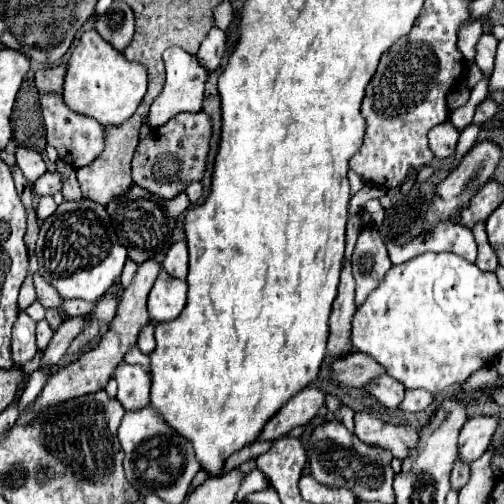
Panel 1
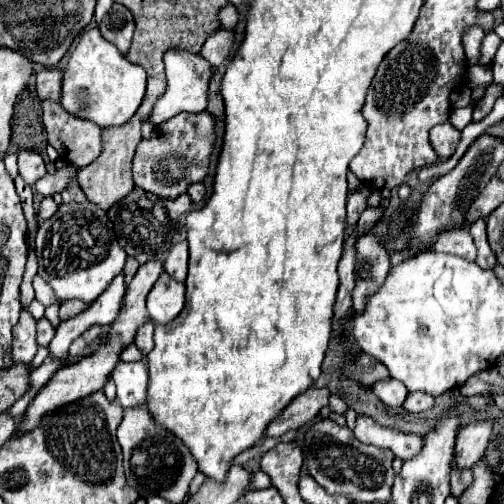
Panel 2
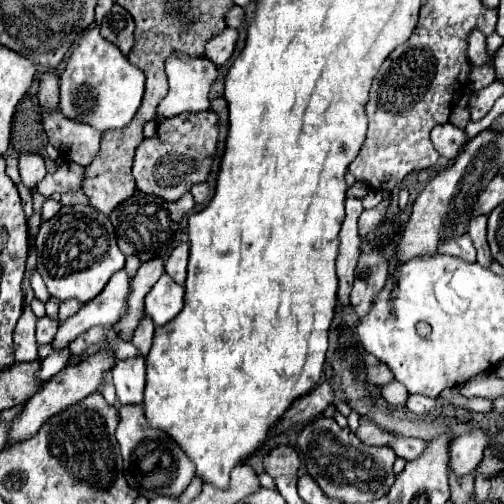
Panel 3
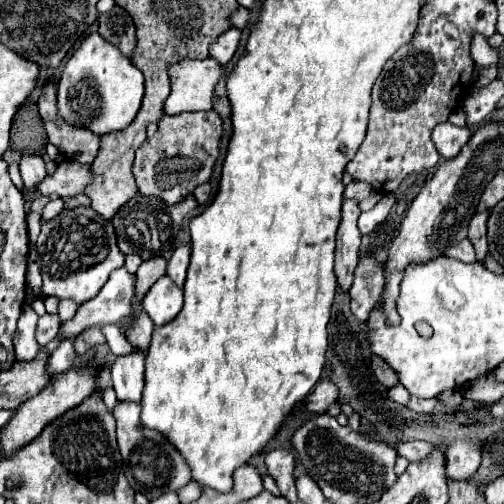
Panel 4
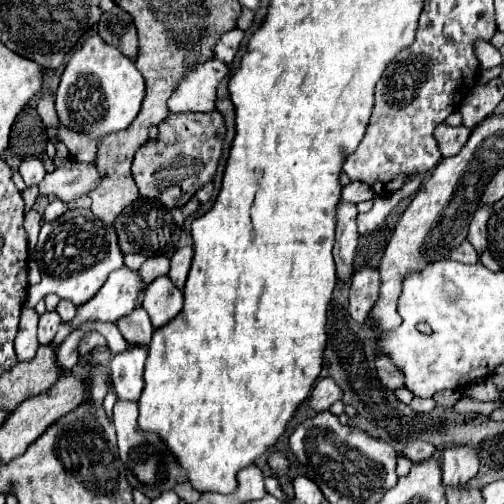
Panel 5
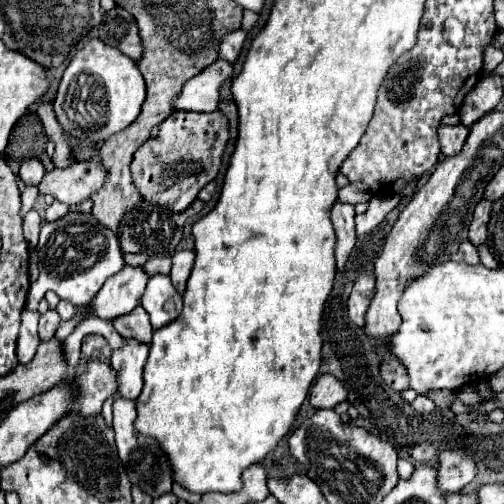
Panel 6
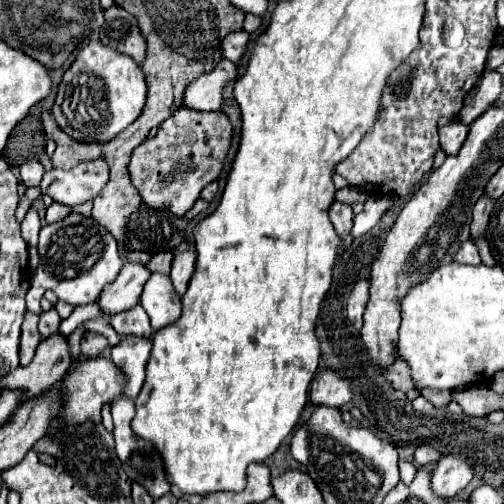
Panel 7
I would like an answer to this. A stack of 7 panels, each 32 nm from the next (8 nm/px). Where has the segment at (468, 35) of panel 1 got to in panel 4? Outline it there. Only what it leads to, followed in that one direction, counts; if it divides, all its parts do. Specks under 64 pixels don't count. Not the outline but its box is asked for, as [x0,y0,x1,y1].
[472,36,500,68]

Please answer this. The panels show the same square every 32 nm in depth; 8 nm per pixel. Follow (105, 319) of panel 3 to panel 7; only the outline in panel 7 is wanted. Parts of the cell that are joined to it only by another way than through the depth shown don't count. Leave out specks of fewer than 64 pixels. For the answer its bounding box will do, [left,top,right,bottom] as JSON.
[98,260,150,314]

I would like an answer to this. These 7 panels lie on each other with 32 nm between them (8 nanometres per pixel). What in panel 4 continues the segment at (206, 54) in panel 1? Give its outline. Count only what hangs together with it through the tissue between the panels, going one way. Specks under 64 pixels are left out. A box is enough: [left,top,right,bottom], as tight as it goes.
[212,28,242,64]

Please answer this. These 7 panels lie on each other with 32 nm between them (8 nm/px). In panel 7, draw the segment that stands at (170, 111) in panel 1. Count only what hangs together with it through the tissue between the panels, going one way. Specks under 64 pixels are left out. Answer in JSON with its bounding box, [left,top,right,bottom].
[184,60,238,110]

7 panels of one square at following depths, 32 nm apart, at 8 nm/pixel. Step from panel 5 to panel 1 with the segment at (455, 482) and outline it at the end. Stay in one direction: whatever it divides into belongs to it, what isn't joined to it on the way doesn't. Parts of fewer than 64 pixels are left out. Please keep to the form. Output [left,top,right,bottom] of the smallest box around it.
[458,416,496,464]

